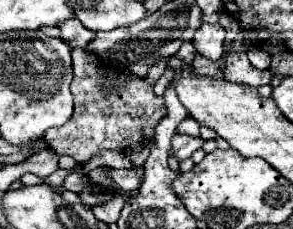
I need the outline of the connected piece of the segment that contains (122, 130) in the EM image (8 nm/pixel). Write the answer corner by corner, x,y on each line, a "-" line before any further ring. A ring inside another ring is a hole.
72,49
74,61
74,115
62,127
48,129
44,141
58,155
70,155
76,161
88,161
100,149
126,151
132,143
150,143
154,127
166,115
164,99
156,97
152,85
146,79
138,79
130,73
100,67
94,55
86,49

